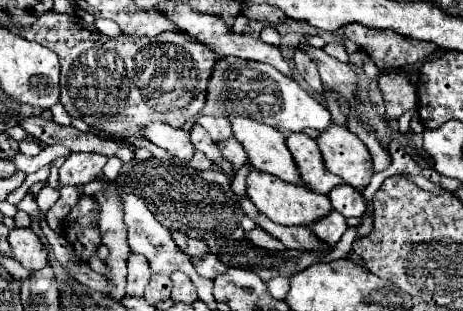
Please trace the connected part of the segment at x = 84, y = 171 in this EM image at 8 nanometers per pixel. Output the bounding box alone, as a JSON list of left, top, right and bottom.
[59,153,108,185]

